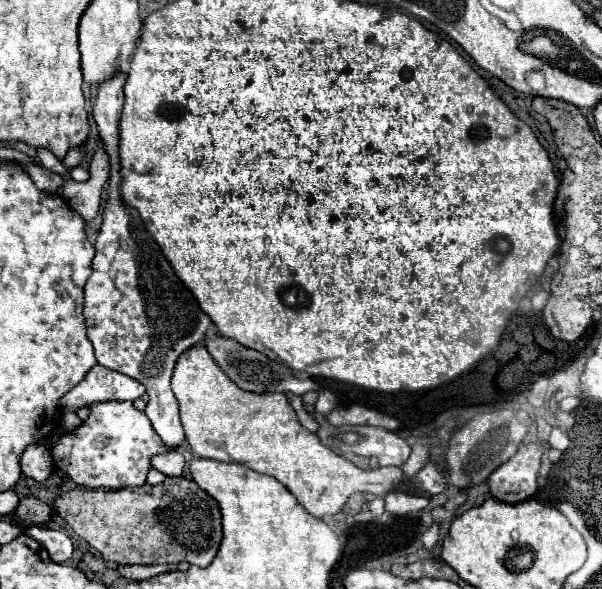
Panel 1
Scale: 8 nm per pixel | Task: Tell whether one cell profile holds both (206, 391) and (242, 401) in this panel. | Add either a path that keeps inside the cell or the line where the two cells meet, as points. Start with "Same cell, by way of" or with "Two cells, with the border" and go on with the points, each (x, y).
Same cell, by way of (224, 395)

